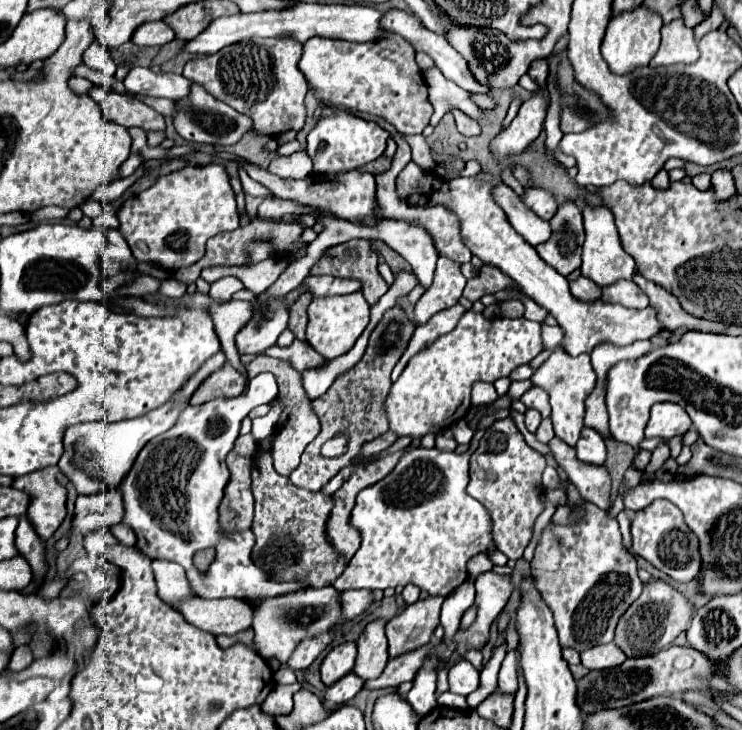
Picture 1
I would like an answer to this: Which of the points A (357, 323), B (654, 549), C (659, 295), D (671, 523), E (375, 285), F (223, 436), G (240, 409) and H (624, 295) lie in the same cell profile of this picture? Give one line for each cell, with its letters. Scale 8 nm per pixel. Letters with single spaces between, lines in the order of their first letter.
A
B D
C
E
F G
H

